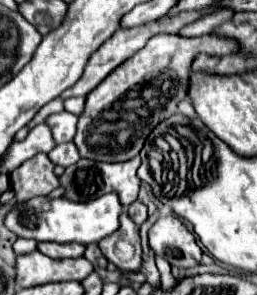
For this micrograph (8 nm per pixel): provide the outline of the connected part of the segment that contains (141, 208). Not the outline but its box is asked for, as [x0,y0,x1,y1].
[128,202,146,226]

